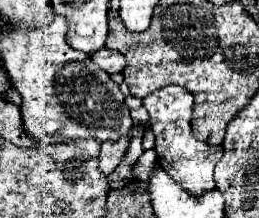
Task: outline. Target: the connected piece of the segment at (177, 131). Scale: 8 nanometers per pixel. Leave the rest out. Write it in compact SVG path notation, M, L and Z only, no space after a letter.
M178 86L160 88L144 98L144 108L150 114L148 124L156 136L156 154L160 166L188 192L200 195L204 190L216 188L214 166L222 156L222 146L208 146L190 134L192 106L194 106L194 96Z

